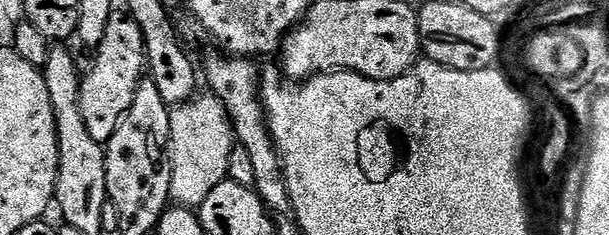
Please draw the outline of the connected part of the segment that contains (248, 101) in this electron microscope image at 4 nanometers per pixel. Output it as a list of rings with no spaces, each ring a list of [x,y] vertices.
[[[219,55],[220,57],[208,57],[202,61],[202,77],[208,80],[211,96],[223,103],[224,110],[228,113],[228,119],[232,123],[235,144],[244,148],[250,155],[254,166],[254,188],[256,194],[262,199],[262,203],[268,208],[268,212],[277,218],[289,216],[292,213],[292,200],[288,190],[288,181],[284,177],[284,162],[280,160],[280,152],[272,141],[272,132],[268,130],[266,114],[264,112],[264,99],[262,96],[262,69],[255,60],[247,57],[234,57],[231,55]]]

